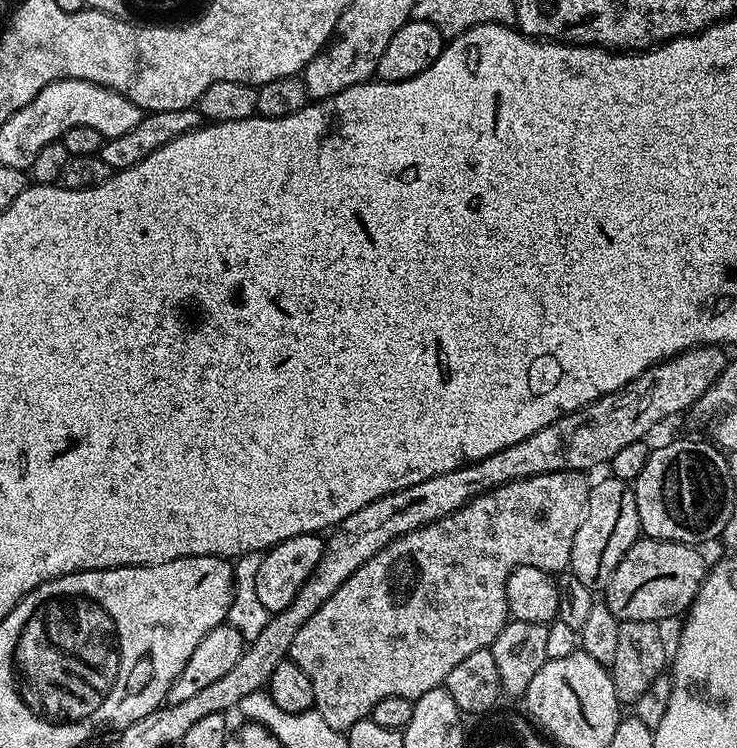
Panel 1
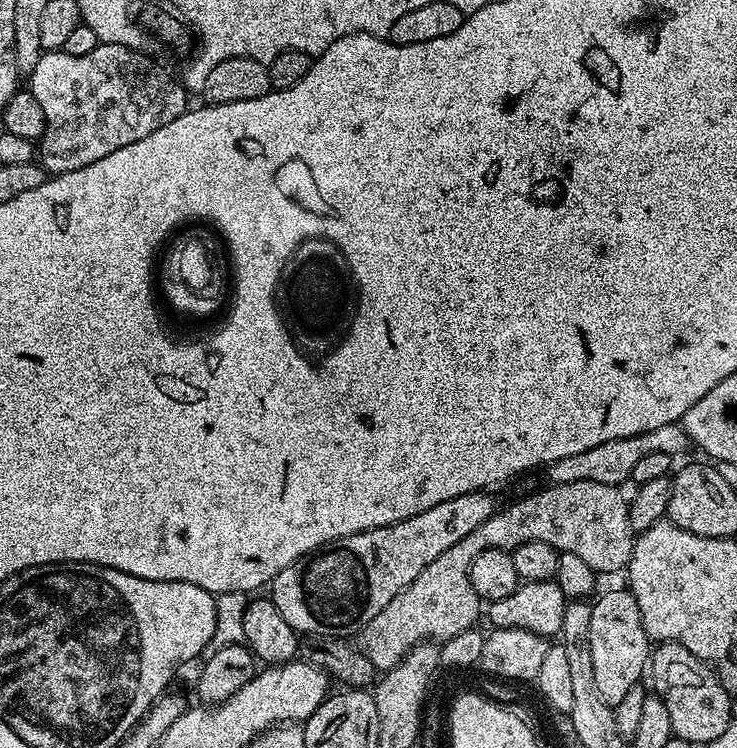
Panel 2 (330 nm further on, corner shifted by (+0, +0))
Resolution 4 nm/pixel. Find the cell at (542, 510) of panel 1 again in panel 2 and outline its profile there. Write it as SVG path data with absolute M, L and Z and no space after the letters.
M566 482L565 484L548 484L541 492L532 492L529 496L524 496L521 500L516 500L513 504L497 507L493 514L478 530L466 534L458 546L450 546L446 554L441 554L439 558L434 558L406 590L402 590L378 614L373 620L364 627L362 633L362 650L370 662L374 662L377 670L387 670L393 668L414 646L428 641L443 642L454 638L454 634L462 634L462 630L470 630L477 627L478 621L482 616L482 601L480 596L470 586L470 566L482 550L491 548L502 548L511 550L522 546L522 542L547 542L549 546L554 546L559 553L569 552L578 554L578 558L583 558L589 566L598 574L604 572L623 573L627 569L630 558L632 557L632 546L634 543L634 533L628 522L629 501L626 496L620 493L621 489L615 484L603 484L602 482Z

